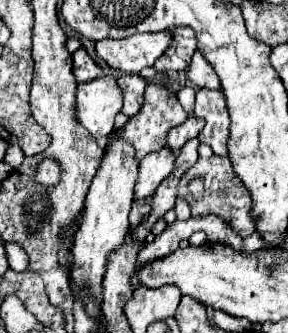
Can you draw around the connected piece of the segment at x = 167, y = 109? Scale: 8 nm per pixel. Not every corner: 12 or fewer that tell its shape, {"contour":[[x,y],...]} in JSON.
{"contour":[[149,83],[141,111],[119,133],[137,159],[159,151],[187,119],[167,83]]}

